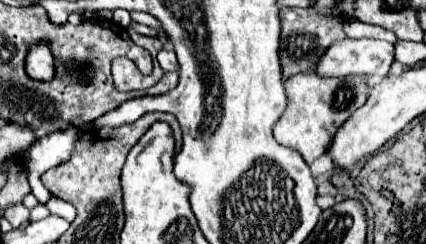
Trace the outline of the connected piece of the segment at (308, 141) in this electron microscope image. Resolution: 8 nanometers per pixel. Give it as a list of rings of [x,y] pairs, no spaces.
[[[296,74],[286,80],[288,106],[274,126],[274,138],[288,148],[294,148],[310,164],[328,150],[336,130],[354,114],[356,108],[364,106],[368,98],[366,76],[352,78],[320,78],[318,74]]]

